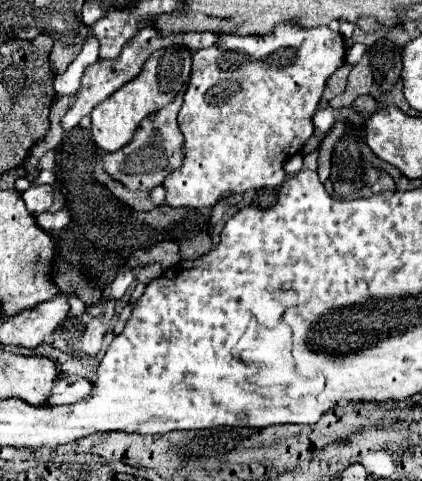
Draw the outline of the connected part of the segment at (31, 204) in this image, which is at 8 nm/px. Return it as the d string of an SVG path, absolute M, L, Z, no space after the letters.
M32 186L26 192L22 192L22 200L26 202L26 208L32 214L44 212L50 208L54 200L54 188L52 186Z

